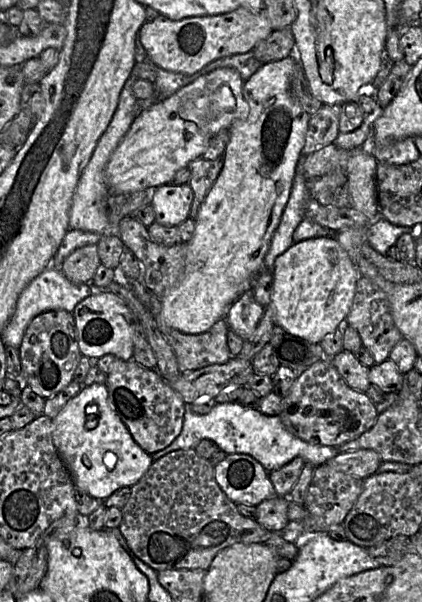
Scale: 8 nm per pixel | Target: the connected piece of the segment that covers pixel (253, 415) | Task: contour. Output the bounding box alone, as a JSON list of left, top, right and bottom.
[152,404,338,473]

